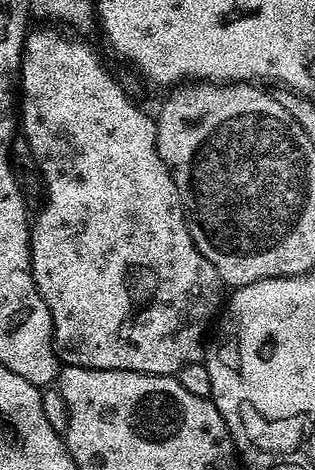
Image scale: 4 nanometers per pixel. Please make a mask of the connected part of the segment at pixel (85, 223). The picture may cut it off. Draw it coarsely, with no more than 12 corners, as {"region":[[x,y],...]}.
{"region":[[24,36],[32,276],[69,367],[175,376],[222,284],[135,107]]}

